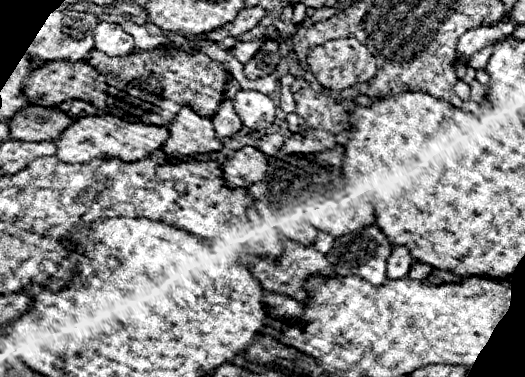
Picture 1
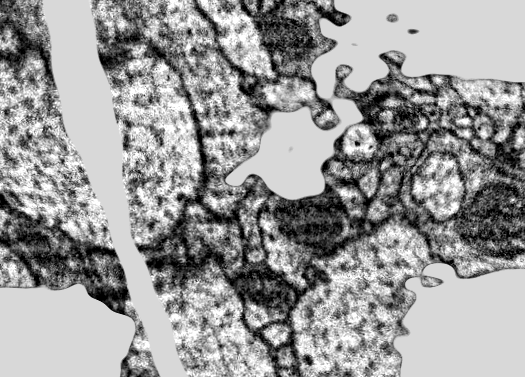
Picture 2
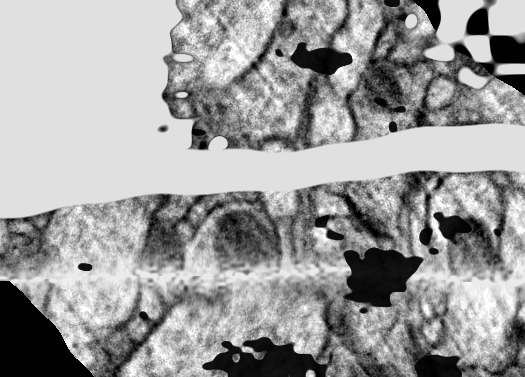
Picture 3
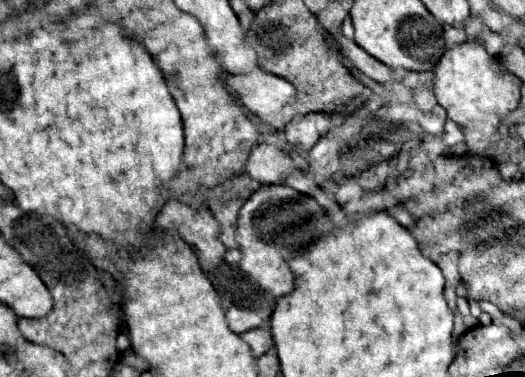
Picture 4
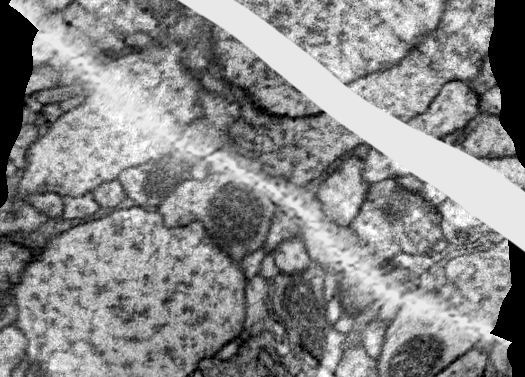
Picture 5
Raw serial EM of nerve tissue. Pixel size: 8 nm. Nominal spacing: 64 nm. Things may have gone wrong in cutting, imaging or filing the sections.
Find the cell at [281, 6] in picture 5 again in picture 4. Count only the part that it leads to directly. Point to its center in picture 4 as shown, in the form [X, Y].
[76, 118]

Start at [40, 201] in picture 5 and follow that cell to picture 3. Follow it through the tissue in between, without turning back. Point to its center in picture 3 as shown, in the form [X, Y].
[120, 342]

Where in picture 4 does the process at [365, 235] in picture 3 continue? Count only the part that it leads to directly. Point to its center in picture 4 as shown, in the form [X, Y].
[360, 138]

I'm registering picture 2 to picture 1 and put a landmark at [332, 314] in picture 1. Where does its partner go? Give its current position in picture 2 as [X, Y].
[198, 305]

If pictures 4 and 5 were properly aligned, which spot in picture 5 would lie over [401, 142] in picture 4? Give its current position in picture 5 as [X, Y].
[303, 352]

